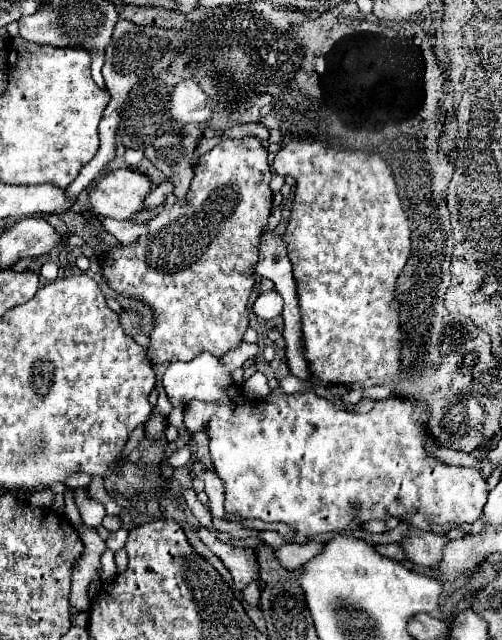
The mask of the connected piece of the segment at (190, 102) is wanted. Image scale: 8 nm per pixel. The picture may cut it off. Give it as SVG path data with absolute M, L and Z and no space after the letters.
M183 80L171 90L171 116L183 124L207 124L213 118L213 102L193 80Z

